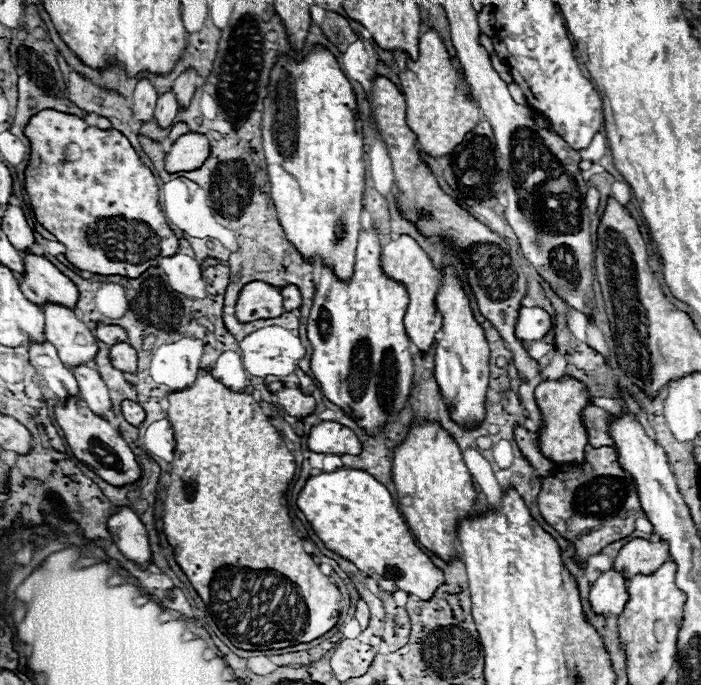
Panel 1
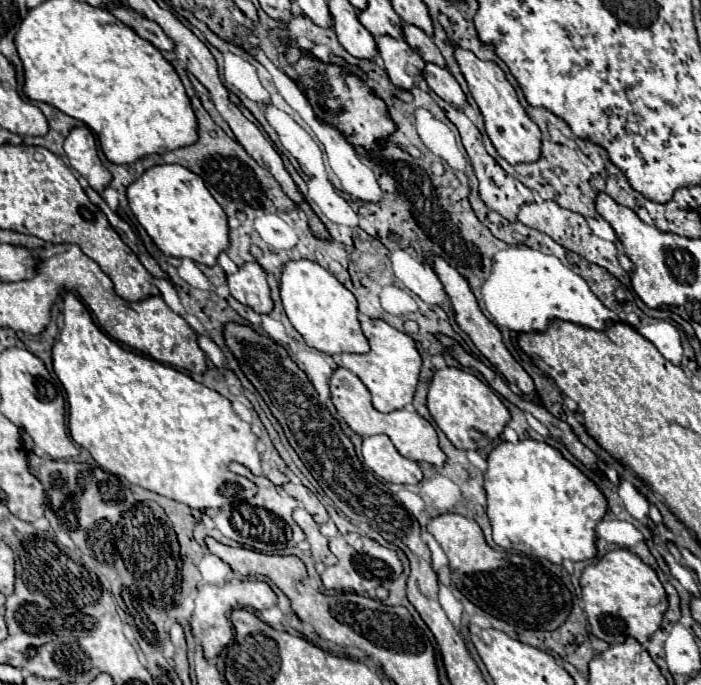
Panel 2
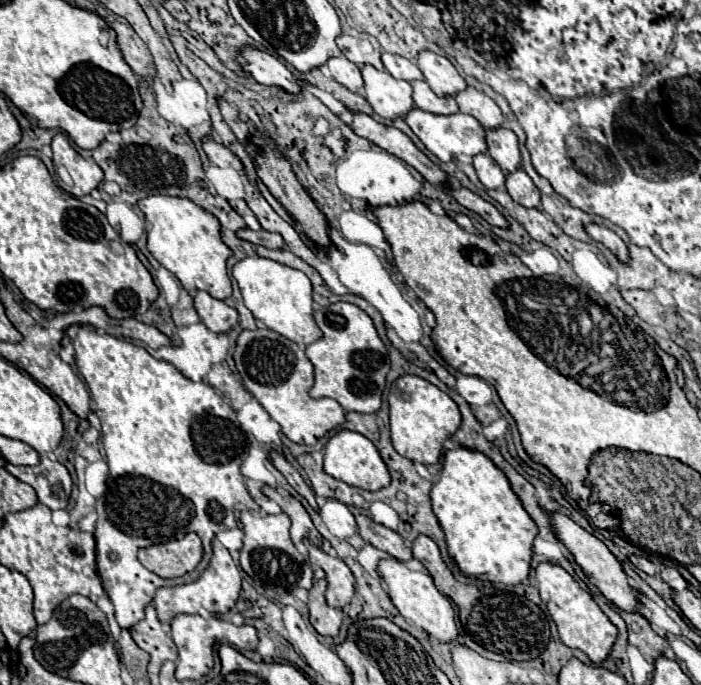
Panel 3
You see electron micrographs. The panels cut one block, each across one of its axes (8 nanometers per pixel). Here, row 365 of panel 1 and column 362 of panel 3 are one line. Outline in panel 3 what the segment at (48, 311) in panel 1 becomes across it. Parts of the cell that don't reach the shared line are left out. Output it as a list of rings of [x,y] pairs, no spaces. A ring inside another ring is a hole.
[[[372,64],[360,66],[364,78],[364,98],[382,118],[404,118],[414,106],[412,86],[406,80],[396,80],[386,70],[376,70]]]

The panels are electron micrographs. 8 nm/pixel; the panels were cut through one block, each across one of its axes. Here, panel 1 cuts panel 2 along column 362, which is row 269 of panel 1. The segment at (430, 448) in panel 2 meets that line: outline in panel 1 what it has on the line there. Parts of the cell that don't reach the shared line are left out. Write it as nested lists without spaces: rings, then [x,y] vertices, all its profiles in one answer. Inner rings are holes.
[[[408,234],[394,236],[382,248],[382,268],[390,278],[396,278],[398,282],[404,282],[404,286],[408,290],[408,296],[410,296],[410,304],[408,304],[408,310],[406,310],[406,316],[404,316],[406,334],[416,344],[418,350],[428,350],[434,344],[436,334],[442,328],[442,314],[436,308],[436,294],[438,294],[438,288],[440,288],[438,270],[434,268],[428,254]]]

